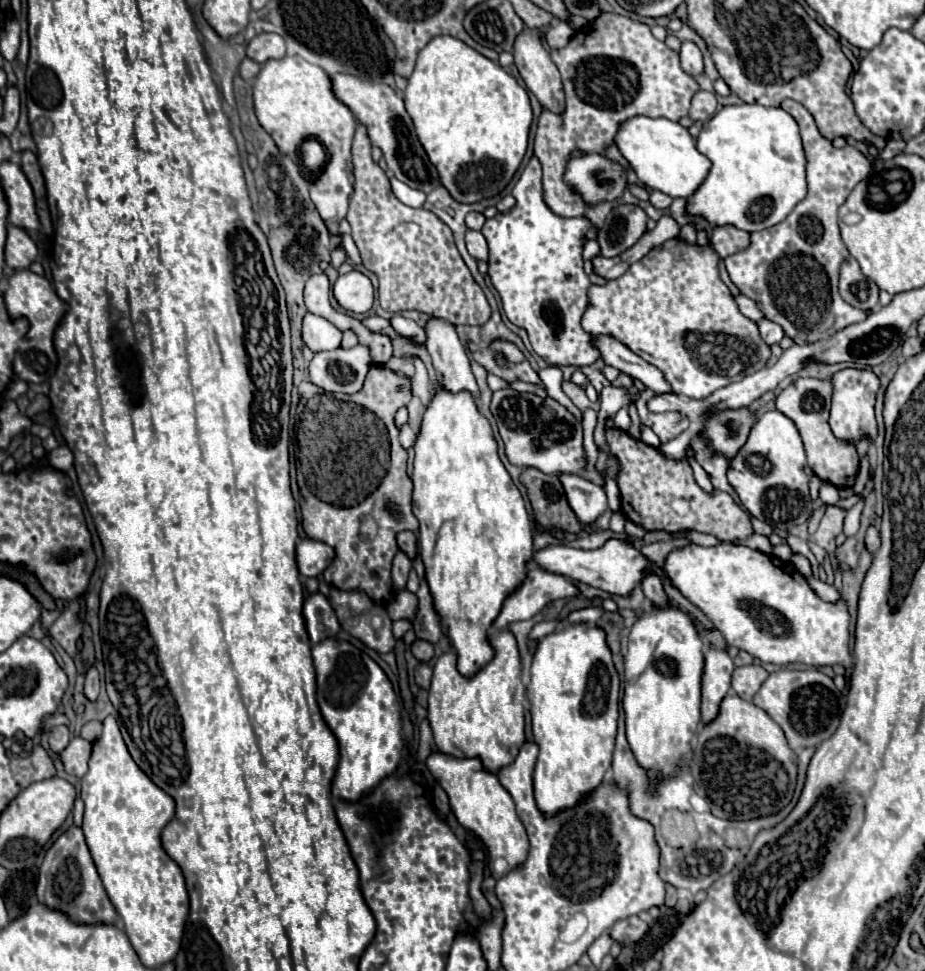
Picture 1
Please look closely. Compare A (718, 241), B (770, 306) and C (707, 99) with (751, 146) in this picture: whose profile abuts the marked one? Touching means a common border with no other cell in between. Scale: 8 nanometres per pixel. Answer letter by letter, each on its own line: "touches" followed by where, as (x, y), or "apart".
A: touches (733, 226)
B: touches (805, 171)
C: touches (711, 117)

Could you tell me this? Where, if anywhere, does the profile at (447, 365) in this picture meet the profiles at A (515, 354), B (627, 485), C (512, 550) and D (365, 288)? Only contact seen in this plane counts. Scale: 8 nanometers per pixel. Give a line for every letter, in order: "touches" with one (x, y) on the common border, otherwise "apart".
A: apart
B: apart
C: touches (457, 391)
D: apart

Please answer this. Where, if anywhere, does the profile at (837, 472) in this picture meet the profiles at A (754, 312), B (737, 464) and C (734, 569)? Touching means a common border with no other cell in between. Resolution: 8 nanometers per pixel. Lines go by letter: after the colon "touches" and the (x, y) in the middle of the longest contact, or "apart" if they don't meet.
A: apart
B: touches (798, 433)
C: apart

